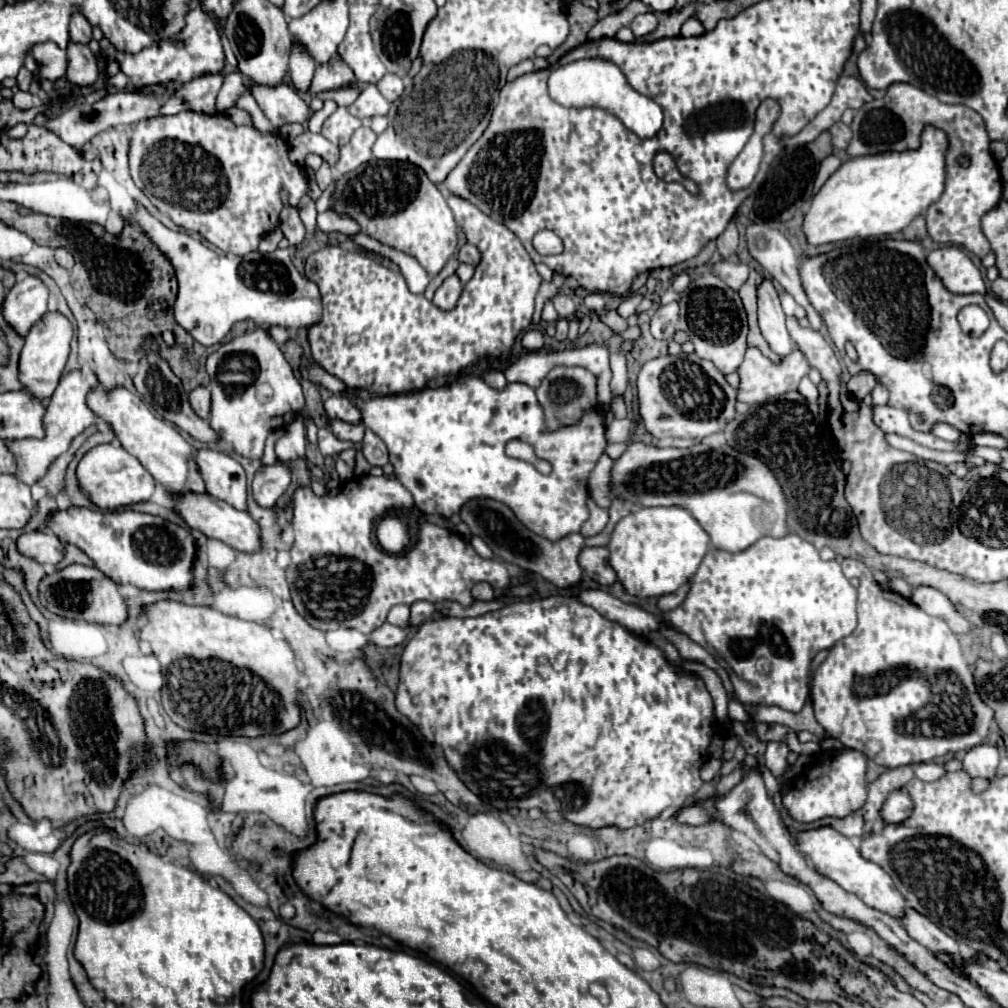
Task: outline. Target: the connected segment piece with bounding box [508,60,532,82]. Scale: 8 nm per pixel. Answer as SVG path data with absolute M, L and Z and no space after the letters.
M524 60L524 62L516 64L516 66L508 72L508 82L514 82L518 76L528 74L528 72L532 72L532 60Z

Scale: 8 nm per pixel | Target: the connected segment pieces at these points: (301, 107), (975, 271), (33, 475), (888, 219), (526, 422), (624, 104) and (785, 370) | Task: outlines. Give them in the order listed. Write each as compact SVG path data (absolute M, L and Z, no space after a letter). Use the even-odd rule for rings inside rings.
M246 82L246 86L276 130L292 122L306 124L312 116L312 110L306 100L288 84L268 88L254 82Z
M944 246L928 254L928 264L944 286L954 294L986 294L986 282L980 268L966 252L956 246Z
M74 370L70 374L64 374L56 392L52 394L52 400L46 408L46 416L44 416L44 428L46 428L46 436L42 440L36 438L24 438L24 440L14 440L10 442L10 450L16 456L18 462L18 478L26 484L34 484L38 482L38 478L44 476L46 468L50 466L50 462L54 458L58 458L62 452L68 450L70 440L76 438L80 432L84 432L88 426L96 424L96 414L88 408L86 398L92 390L100 388L100 380L94 372L80 372Z
M928 126L922 132L922 146L918 150L908 152L886 152L876 156L860 156L846 160L818 190L812 198L810 210L804 216L802 232L806 240L814 246L844 242L852 238L868 238L868 236L888 236L906 228L912 218L920 216L932 202L936 202L944 190L944 156L946 156L948 140L946 134L938 128Z
M460 376L440 388L424 388L410 394L380 396L372 400L354 398L354 402L362 410L362 422L366 428L376 432L386 442L394 476L404 484L404 488L412 492L414 504L424 514L450 518L452 514L458 514L464 502L470 502L472 498L492 498L504 502L528 530L548 540L560 540L572 532L580 532L582 524L590 518L590 510L586 506L588 480L590 472L608 446L604 414L598 408L586 410L578 424L548 430L544 422L544 410L536 398L534 388L514 382L504 390L496 390L476 376ZM514 438L528 442L538 458L550 462L552 472L540 474L532 464L508 458L504 446Z
M578 60L556 68L548 80L550 96L562 106L600 106L616 114L628 130L640 138L654 138L662 130L662 110L648 98L632 90L620 68L608 60Z
M748 348L746 356L744 356L744 362L738 368L738 374L740 374L738 400L748 402L748 404L756 404L756 402L764 402L772 396L784 394L788 390L796 390L798 382L802 380L802 376L808 374L808 370L810 370L810 366L806 364L806 358L802 356L800 350L794 350L790 356L782 358L780 364L774 364L768 358L764 358L758 348Z

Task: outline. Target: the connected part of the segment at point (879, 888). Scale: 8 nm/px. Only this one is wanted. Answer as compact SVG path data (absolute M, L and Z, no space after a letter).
M826 826L826 828L818 828L818 830L810 830L810 832L800 832L794 836L794 840L814 860L814 864L822 876L834 880L846 892L856 894L866 906L880 910L884 914L890 914L898 920L904 918L904 914L908 910L908 900L894 888L892 878L878 864L860 856L858 846L850 838L846 838Z

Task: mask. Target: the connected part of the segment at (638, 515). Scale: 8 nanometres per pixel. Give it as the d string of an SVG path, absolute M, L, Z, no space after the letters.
M680 506L640 508L616 524L610 538L610 566L632 596L658 598L684 586L698 570L708 548L710 536L688 510Z

